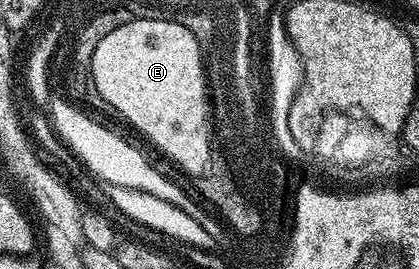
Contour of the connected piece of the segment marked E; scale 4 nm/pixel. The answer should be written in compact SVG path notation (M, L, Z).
M136 20L128 23L122 22L118 26L118 30L106 34L106 38L102 38L102 42L98 42L98 50L94 50L94 58L92 59L92 81L95 82L97 90L102 94L102 98L106 98L109 109L113 113L115 111L121 112L158 151L165 152L177 164L181 173L186 174L189 168L194 168L196 152L198 152L196 148L198 146L204 146L204 144L198 144L198 142L204 142L204 135L210 132L210 95L206 87L205 61L202 59L201 44L196 40L191 27L172 20Z

